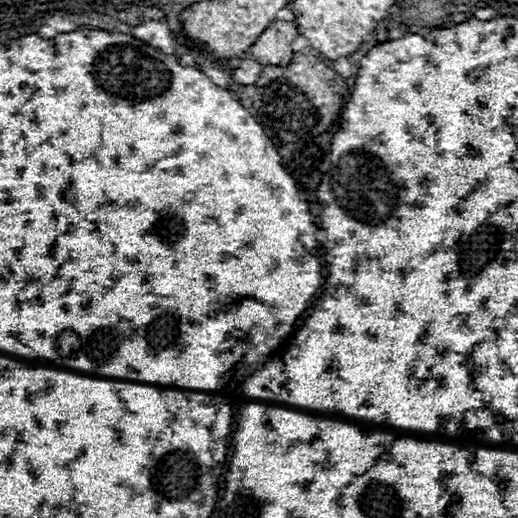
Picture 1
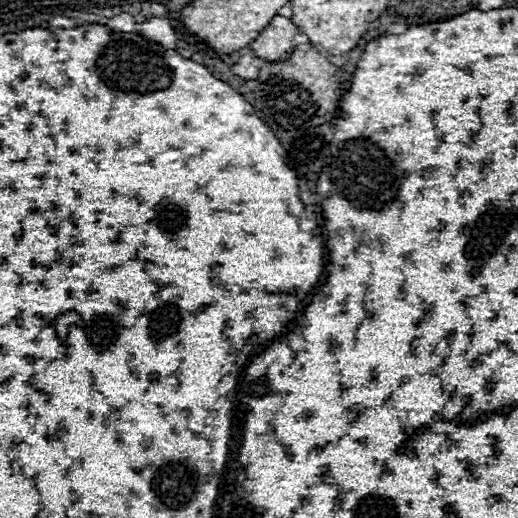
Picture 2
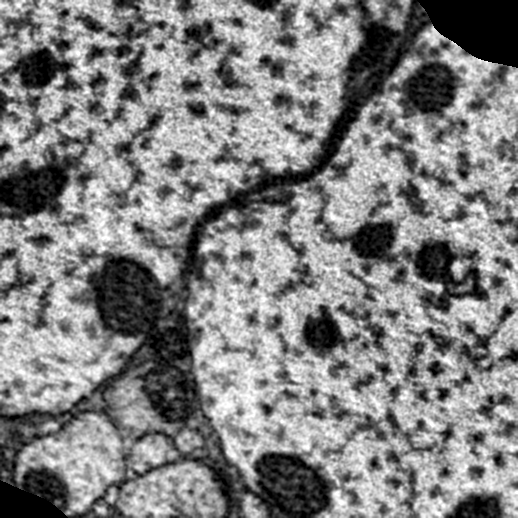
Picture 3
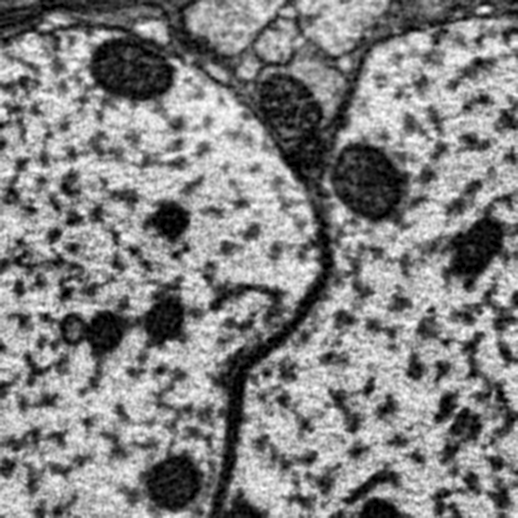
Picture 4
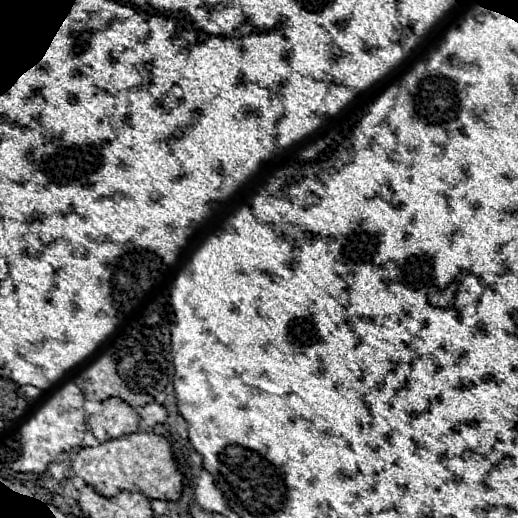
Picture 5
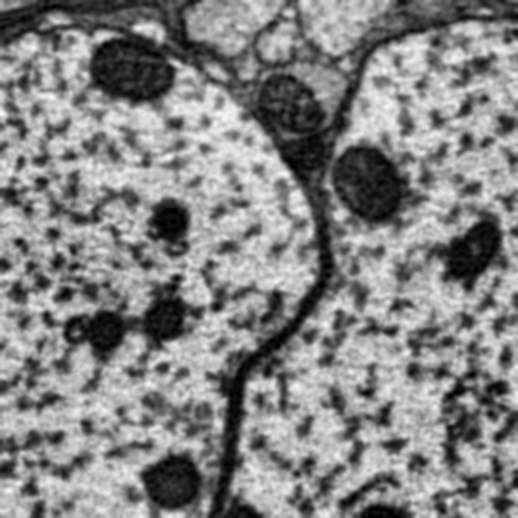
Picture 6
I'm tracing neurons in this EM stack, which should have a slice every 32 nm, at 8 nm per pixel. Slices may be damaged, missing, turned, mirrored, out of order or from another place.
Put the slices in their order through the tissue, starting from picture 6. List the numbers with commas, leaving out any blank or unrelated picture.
6, 4, 1, 5, 2, 3

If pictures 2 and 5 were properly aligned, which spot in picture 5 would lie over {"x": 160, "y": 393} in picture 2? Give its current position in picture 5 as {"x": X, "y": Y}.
{"x": 402, "y": 188}

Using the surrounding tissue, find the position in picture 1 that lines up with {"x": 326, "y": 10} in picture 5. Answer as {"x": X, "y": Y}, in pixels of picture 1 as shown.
{"x": 358, "y": 491}

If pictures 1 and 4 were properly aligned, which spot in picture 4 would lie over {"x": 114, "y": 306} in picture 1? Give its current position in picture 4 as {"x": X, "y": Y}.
{"x": 116, "y": 293}

